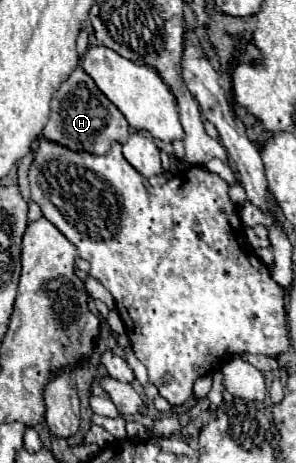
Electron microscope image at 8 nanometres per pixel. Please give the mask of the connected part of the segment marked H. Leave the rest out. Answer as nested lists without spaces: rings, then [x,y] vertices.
[[[77,68],[59,88],[51,102],[51,116],[43,128],[43,136],[49,142],[57,142],[69,150],[89,152],[95,156],[103,156],[111,150],[113,142],[123,144],[129,138],[129,124],[125,116],[113,106],[101,90],[97,90],[93,78],[85,74],[85,70]]]

